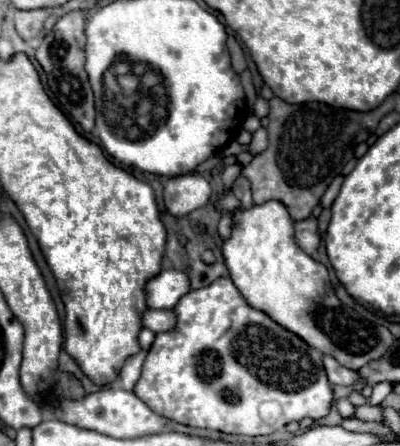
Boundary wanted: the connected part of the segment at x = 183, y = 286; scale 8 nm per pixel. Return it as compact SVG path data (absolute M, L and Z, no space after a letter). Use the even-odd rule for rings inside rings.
M163 268L157 276L145 282L147 306L157 310L173 310L181 296L189 292L189 276L177 268Z

